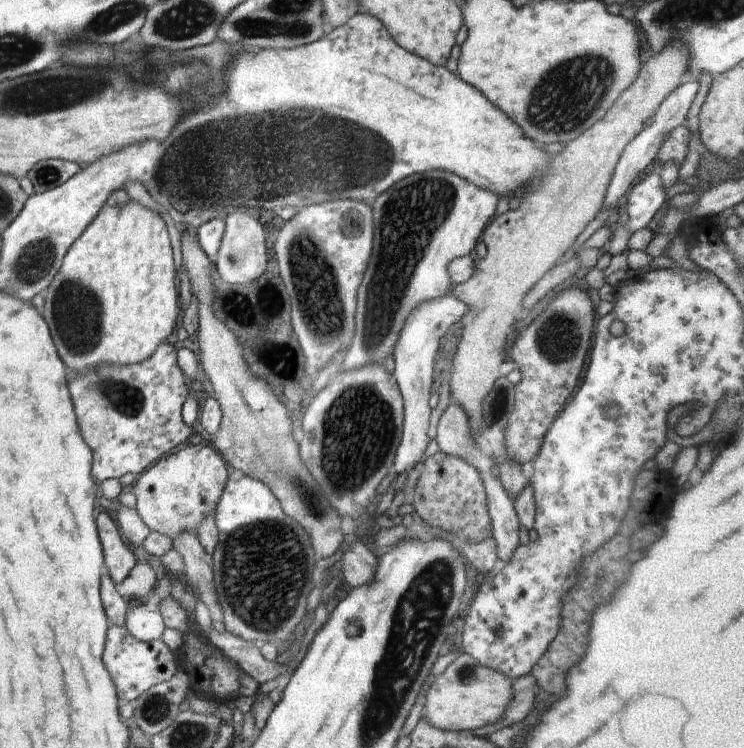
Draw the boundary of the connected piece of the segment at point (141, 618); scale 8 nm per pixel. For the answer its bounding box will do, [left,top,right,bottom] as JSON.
[125,604,165,642]

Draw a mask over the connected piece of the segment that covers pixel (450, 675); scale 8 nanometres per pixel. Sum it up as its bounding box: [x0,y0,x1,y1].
[421,652,514,732]

